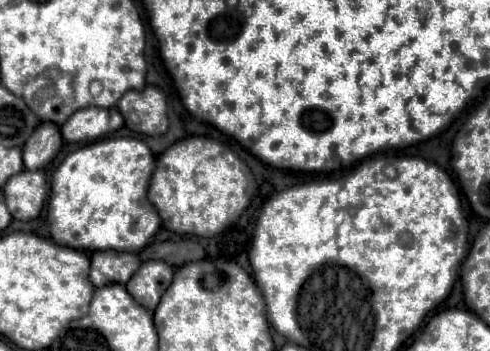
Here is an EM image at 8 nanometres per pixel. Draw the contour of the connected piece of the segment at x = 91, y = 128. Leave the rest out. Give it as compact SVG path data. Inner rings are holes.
M83 108L77 110L61 126L61 134L67 142L89 142L97 140L109 132L115 132L123 126L123 116L117 108Z

